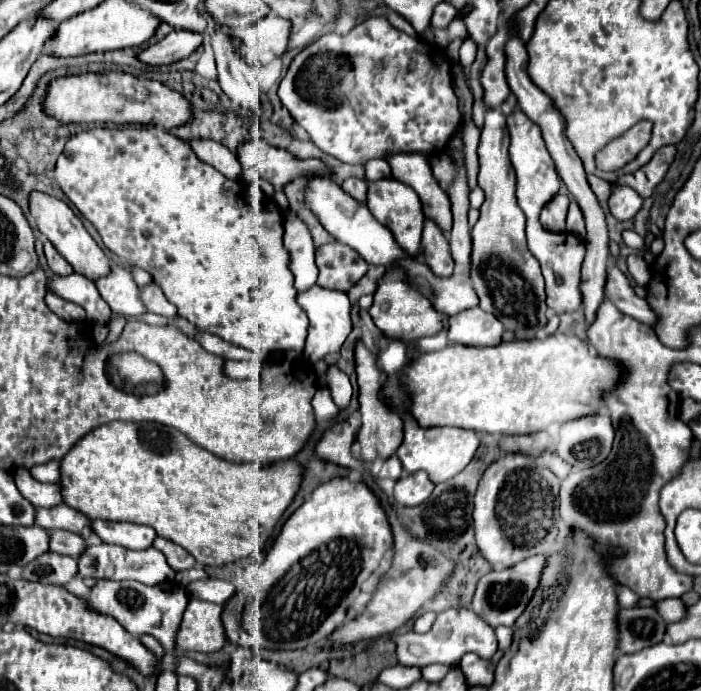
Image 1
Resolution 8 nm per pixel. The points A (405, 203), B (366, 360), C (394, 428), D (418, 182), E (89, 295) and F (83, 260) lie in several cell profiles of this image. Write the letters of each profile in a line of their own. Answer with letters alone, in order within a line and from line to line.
A
B C
D
E
F

